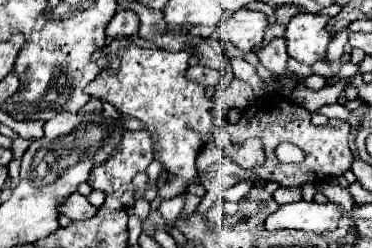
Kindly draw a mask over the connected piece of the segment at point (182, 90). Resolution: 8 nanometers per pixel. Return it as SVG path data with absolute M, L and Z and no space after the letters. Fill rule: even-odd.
M128 44L118 50L120 68L112 72L112 66L106 66L94 82L88 84L86 92L100 100L106 100L116 106L118 112L138 118L146 124L146 130L152 134L156 158L162 160L166 172L174 174L176 180L166 182L158 194L168 200L186 192L188 184L198 182L196 174L196 156L200 148L206 146L214 138L214 120L216 112L228 112L230 108L248 108L256 102L254 90L246 82L232 82L226 92L208 98L206 86L188 80L188 60L194 50L170 52L162 48L142 48L136 44Z

